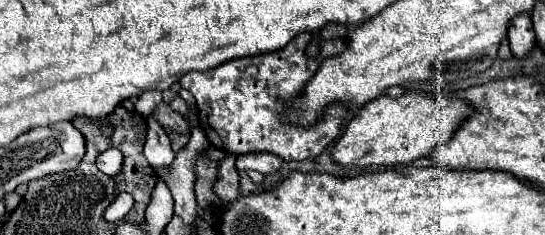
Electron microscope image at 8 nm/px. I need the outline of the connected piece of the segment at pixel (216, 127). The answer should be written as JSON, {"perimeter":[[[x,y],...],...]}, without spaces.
{"perimeter":[[[303,31],[279,51],[233,59],[211,71],[191,71],[179,79],[179,85],[189,89],[197,101],[199,127],[205,131],[213,147],[233,155],[265,151],[275,153],[285,161],[303,161],[321,155],[335,143],[335,137],[343,131],[343,123],[349,115],[343,113],[339,105],[327,109],[327,117],[323,117],[319,125],[311,125],[311,129],[291,129],[291,125],[279,125],[279,117],[275,117],[281,109],[281,103],[277,101],[279,97],[291,101],[295,93],[303,93],[307,77],[311,77],[327,57],[335,57],[335,53],[347,49],[347,39],[323,39],[323,55],[307,59],[305,47],[311,41],[313,35]]]}

